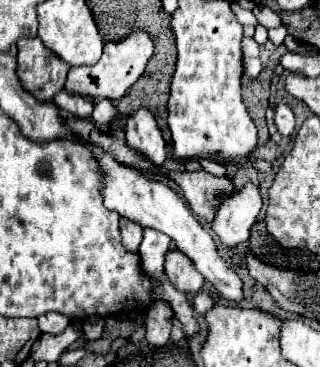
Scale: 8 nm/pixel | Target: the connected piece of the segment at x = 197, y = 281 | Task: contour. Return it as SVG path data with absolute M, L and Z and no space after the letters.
M171 249L171 253L165 255L165 273L169 275L171 283L183 293L195 295L203 287L201 273L197 273L193 261L189 261L179 249Z

